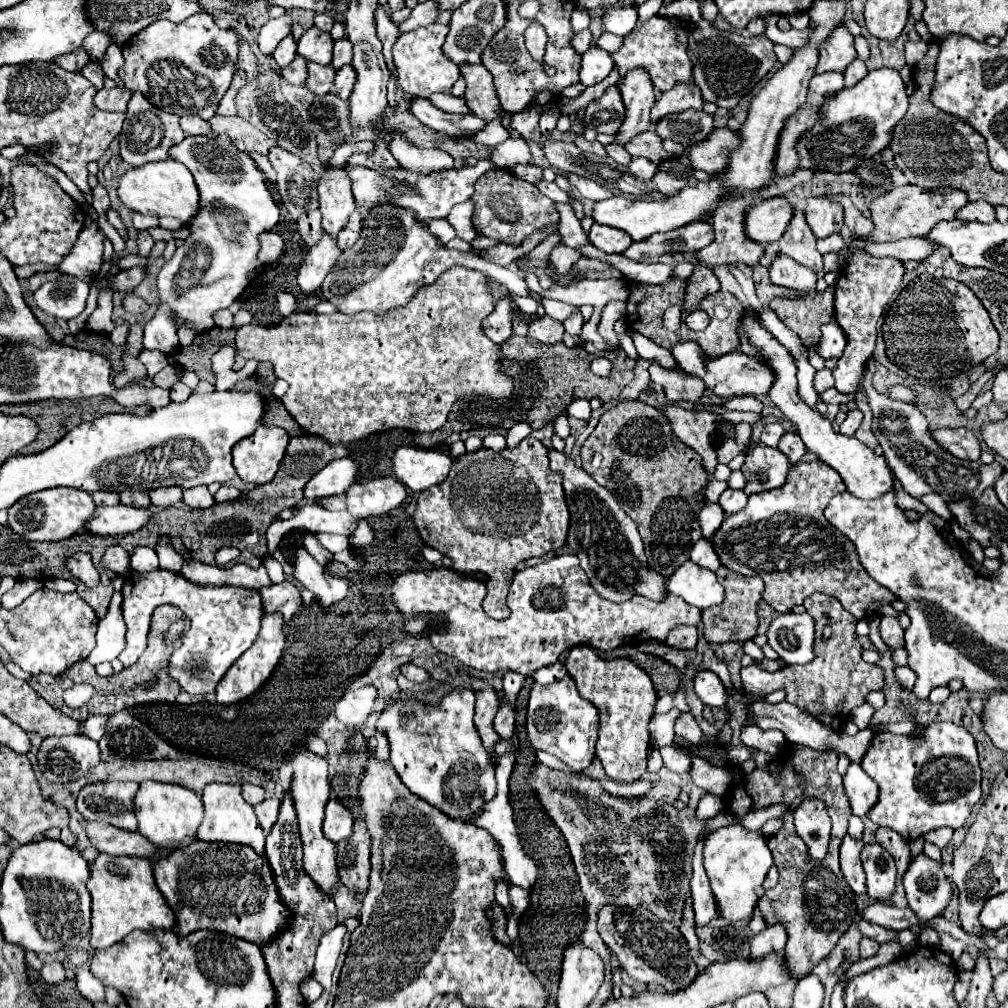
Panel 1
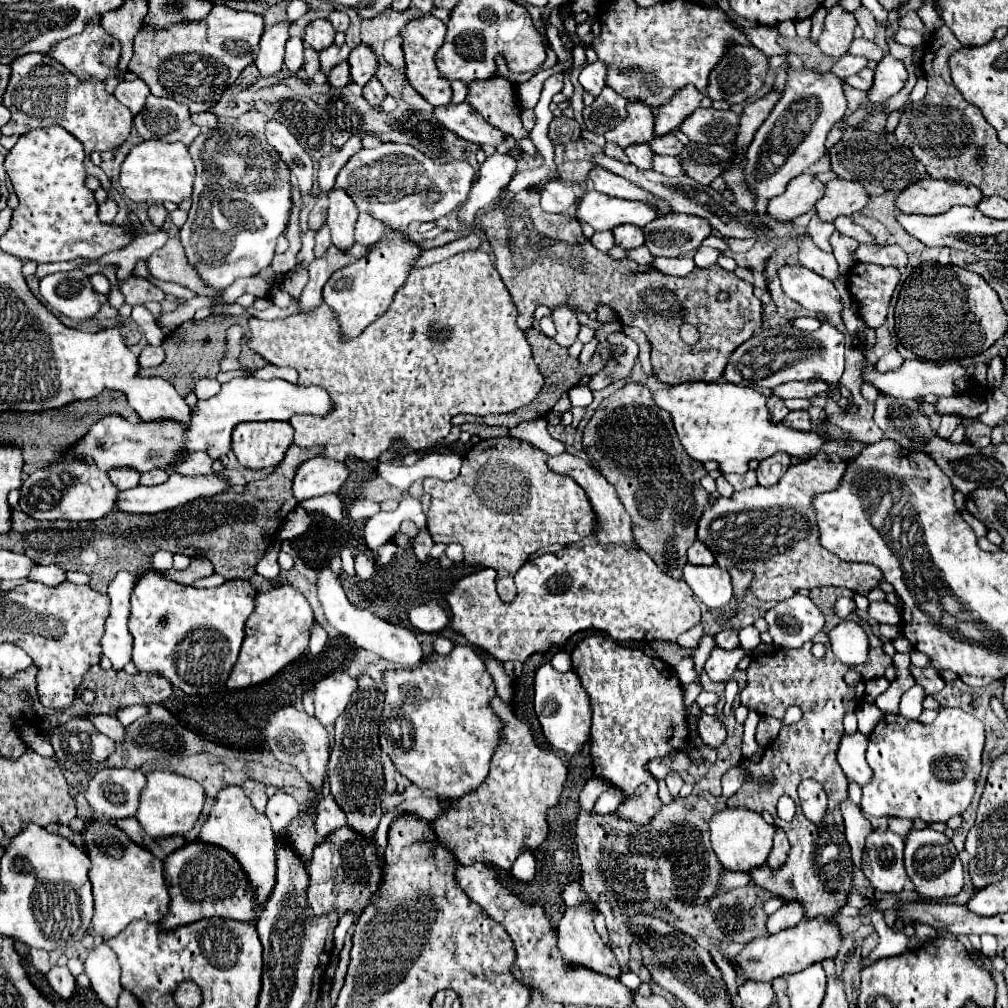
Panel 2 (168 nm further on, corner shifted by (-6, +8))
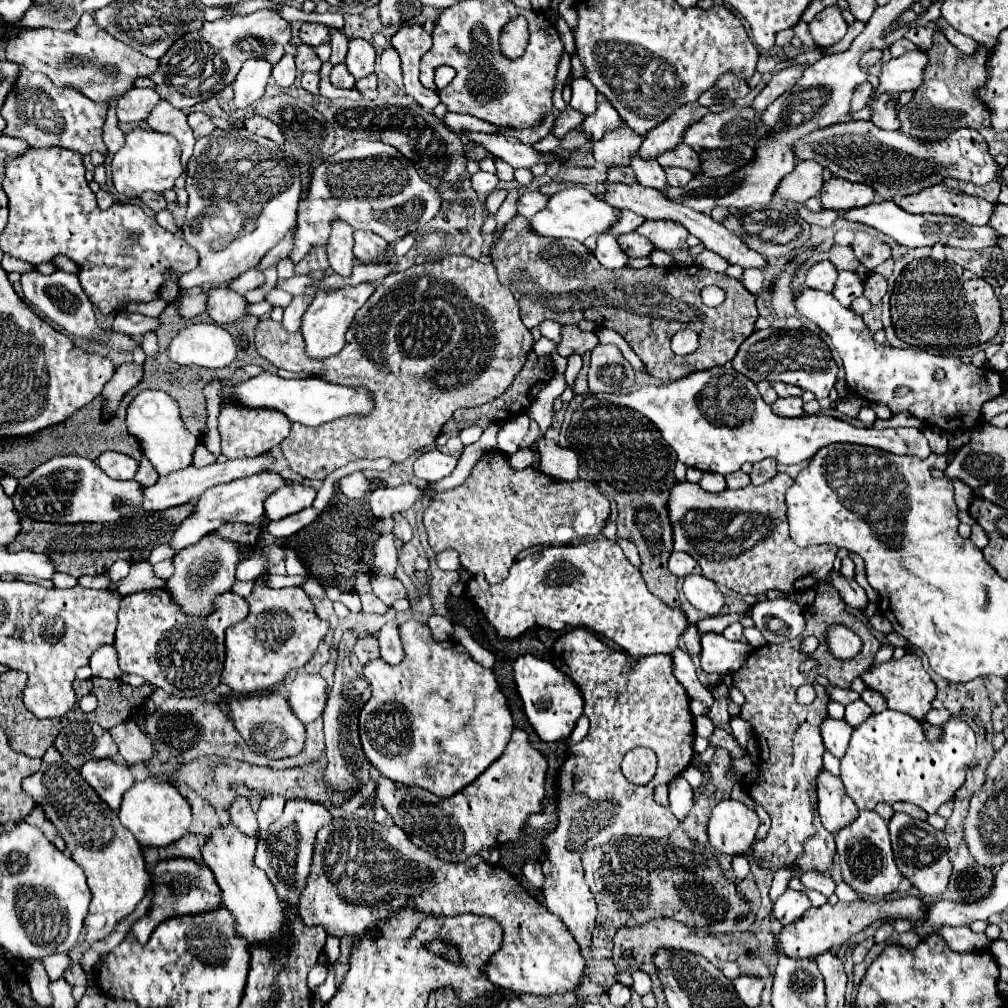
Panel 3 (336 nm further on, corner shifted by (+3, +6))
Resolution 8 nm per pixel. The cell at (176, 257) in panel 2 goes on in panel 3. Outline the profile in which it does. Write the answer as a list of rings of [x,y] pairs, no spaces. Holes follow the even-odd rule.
[[[222,285],[222,287],[208,289],[206,293],[208,293],[206,311],[214,323],[226,325],[226,323],[234,323],[246,315],[248,301],[242,295],[234,293],[232,289]]]

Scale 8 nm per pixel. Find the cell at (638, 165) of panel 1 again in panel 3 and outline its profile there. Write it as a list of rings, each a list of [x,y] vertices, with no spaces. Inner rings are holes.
[[[668,167],[666,177],[668,177],[668,185],[674,187],[684,187],[694,179],[694,175],[688,169],[678,169],[678,167]]]

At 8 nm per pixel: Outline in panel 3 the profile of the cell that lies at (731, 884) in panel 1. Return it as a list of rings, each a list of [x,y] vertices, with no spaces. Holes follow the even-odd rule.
[[[724,799],[720,801],[708,821],[710,843],[726,855],[746,853],[758,829],[758,815],[742,801]]]

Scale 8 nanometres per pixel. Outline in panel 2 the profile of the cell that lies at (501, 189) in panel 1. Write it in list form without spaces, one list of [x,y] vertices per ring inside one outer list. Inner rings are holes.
[[[529,187],[519,193],[503,189],[497,205],[487,209],[479,217],[479,225],[495,251],[495,267],[517,307],[519,329],[527,329],[533,325],[533,311],[541,303],[551,309],[557,305],[569,305],[571,309],[583,313],[591,313],[597,307],[597,303],[605,303],[621,315],[623,325],[643,329],[651,343],[653,371],[659,377],[659,381],[667,385],[679,385],[685,381],[719,381],[729,361],[729,355],[761,327],[761,301],[755,297],[753,285],[739,279],[735,273],[711,265],[703,269],[695,267],[685,277],[671,277],[651,269],[649,265],[639,265],[631,259],[615,261],[589,243],[589,239],[581,231],[581,225],[571,215],[545,213],[541,209],[541,195],[537,187]],[[721,291],[729,293],[729,299],[723,303],[717,301],[717,295]],[[681,323],[691,323],[699,329],[701,339],[697,345],[687,345],[679,337]]]

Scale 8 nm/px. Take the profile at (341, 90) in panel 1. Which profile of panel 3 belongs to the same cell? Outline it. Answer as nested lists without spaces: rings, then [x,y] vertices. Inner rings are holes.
[[[350,39],[346,67],[356,79],[370,75],[374,71],[374,47],[364,39]]]

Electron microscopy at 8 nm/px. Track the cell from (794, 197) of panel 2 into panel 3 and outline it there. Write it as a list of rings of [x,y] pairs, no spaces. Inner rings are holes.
[[[798,161],[796,171],[780,181],[776,195],[780,195],[784,201],[804,203],[820,193],[820,187],[824,185],[822,171],[824,169],[816,161]]]

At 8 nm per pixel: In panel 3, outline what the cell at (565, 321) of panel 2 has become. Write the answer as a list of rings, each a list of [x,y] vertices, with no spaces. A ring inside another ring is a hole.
[[[570,325],[570,327],[562,327],[562,343],[558,345],[556,351],[562,357],[570,357],[572,353],[584,355],[586,351],[592,351],[596,345],[598,345],[598,337],[594,331],[584,333],[576,325]]]

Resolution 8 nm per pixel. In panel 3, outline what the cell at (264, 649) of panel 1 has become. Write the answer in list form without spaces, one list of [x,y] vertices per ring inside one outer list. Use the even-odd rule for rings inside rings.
[[[266,575],[256,577],[254,589],[246,601],[250,603],[248,617],[226,631],[226,661],[222,671],[222,683],[238,693],[264,691],[280,683],[286,673],[302,669],[330,629],[328,621],[316,615],[314,603],[304,589],[272,589],[266,585]]]

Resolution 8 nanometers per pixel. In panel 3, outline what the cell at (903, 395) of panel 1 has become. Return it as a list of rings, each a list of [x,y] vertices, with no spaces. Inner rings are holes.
[[[808,287],[794,299],[794,305],[800,315],[830,335],[832,345],[842,357],[850,391],[866,401],[884,401],[892,409],[892,415],[908,411],[922,423],[938,427],[940,431],[972,431],[980,421],[982,405],[1004,393],[1000,373],[990,367],[980,369],[972,363],[964,365],[960,357],[944,357],[922,349],[898,349],[876,343],[862,317],[852,313],[852,309],[842,307],[830,293]],[[900,387],[906,391],[904,395],[896,393]]]

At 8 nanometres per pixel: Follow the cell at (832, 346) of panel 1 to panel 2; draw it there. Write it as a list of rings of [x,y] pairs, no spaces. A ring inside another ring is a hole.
[[[827,321],[813,333],[789,325],[767,327],[761,329],[761,335],[753,335],[749,341],[745,341],[733,351],[723,373],[723,381],[771,391],[787,381],[807,381],[817,377],[831,383],[833,399],[837,401],[837,385],[843,375],[843,353],[845,335]]]

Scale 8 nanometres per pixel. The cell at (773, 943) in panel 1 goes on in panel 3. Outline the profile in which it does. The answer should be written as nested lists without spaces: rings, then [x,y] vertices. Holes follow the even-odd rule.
[[[786,889],[786,891],[778,897],[778,901],[774,903],[772,915],[774,915],[776,919],[780,919],[782,925],[788,925],[788,923],[796,921],[800,915],[804,915],[806,909],[810,909],[810,899],[806,897],[806,893]]]

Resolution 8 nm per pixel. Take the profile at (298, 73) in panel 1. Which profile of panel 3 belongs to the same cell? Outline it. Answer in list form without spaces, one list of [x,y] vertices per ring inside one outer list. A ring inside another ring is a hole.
[[[300,45],[298,47],[298,55],[296,55],[296,67],[298,71],[310,71],[310,73],[318,73],[320,67],[322,67],[322,61],[318,59],[316,51],[312,47],[306,47],[306,45]]]

